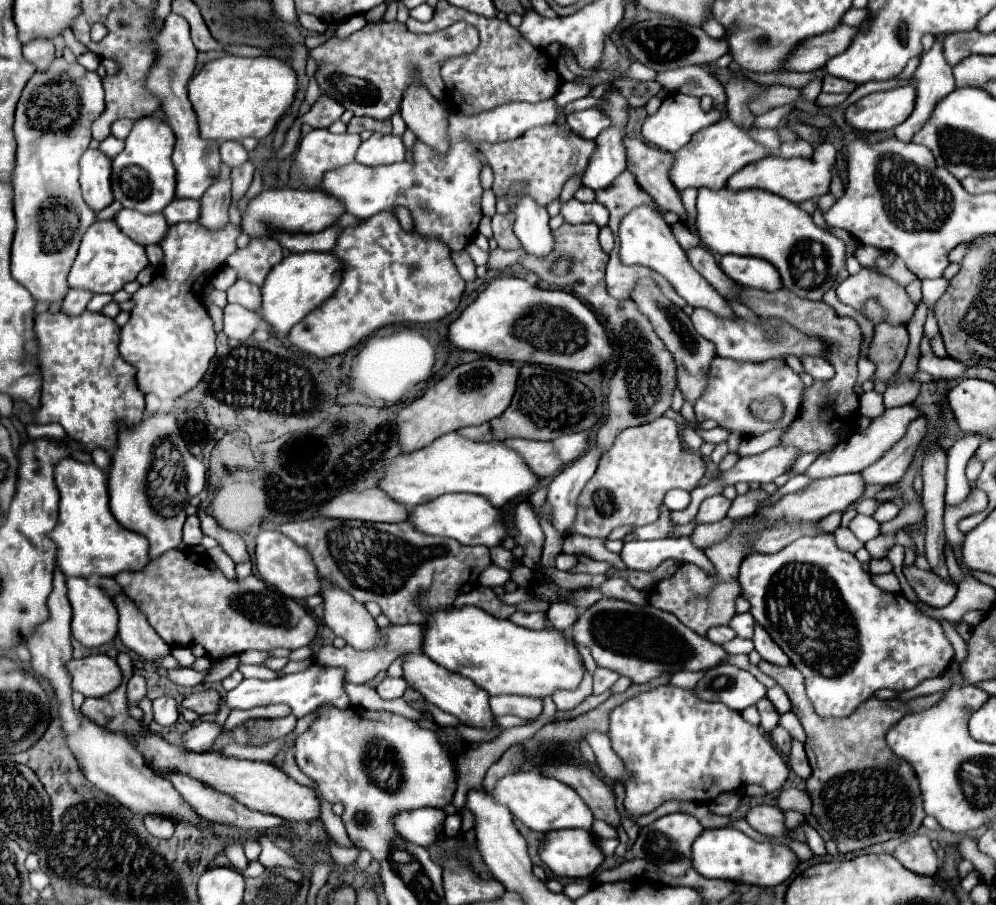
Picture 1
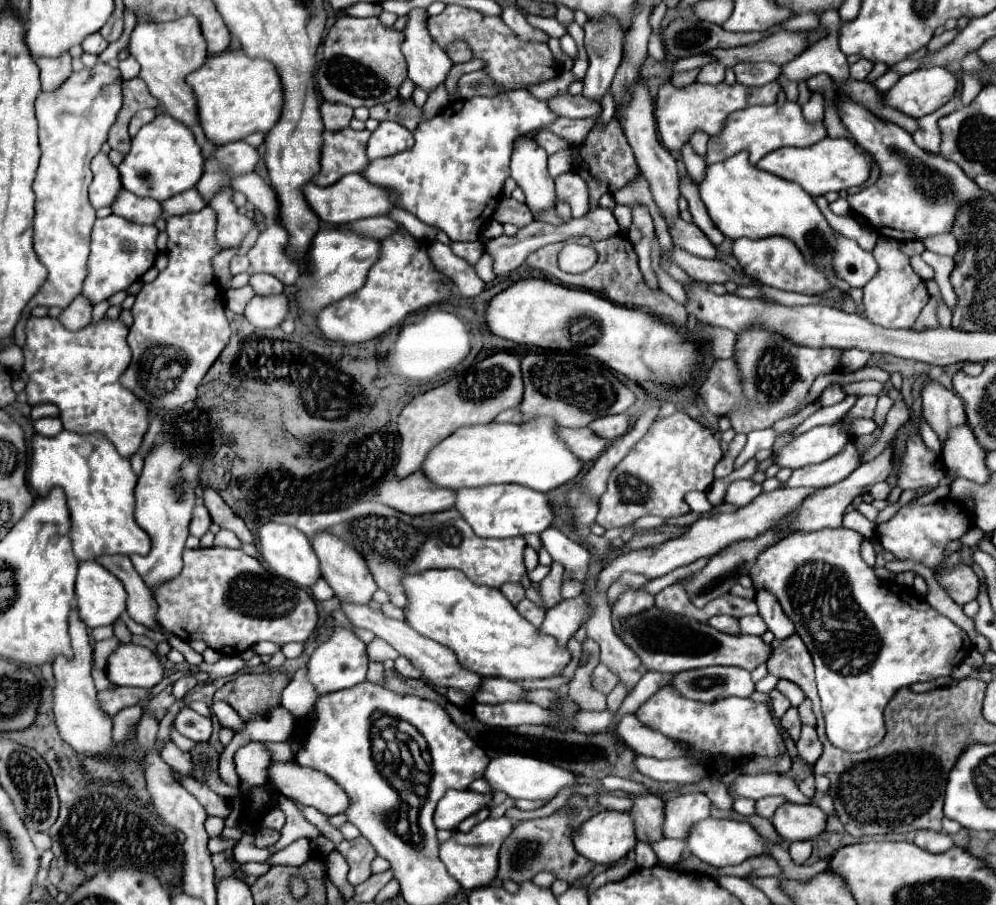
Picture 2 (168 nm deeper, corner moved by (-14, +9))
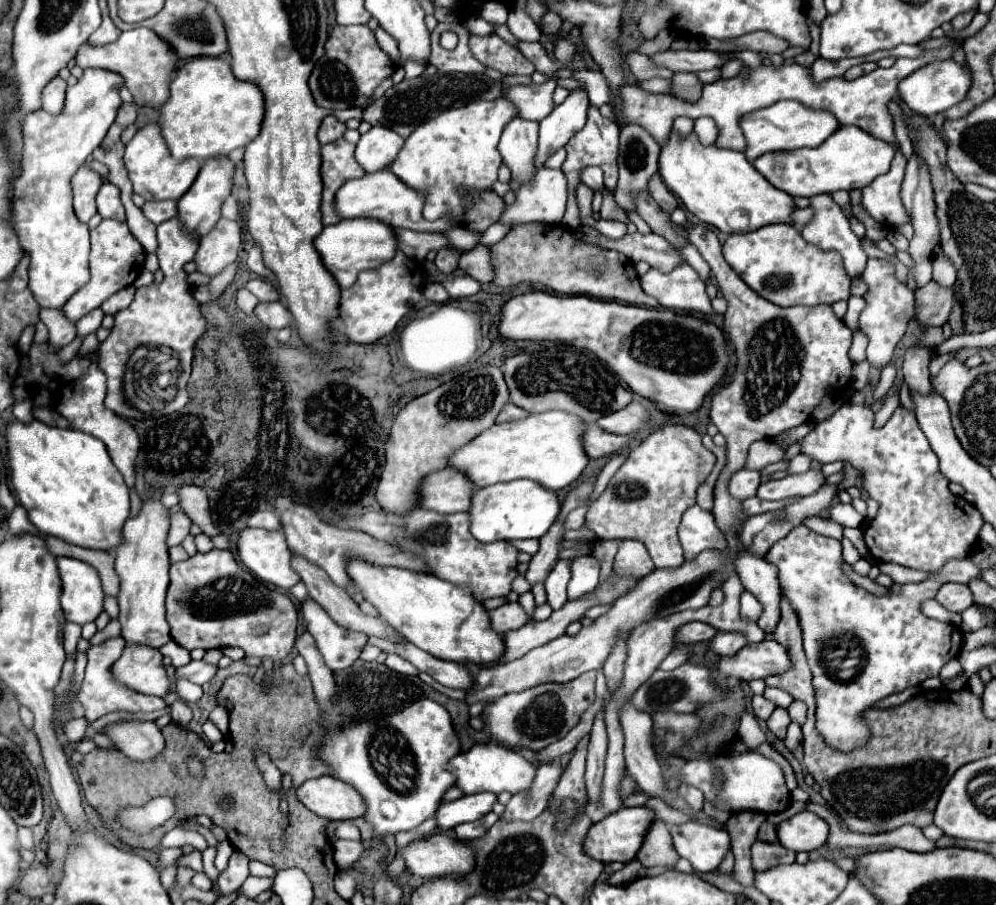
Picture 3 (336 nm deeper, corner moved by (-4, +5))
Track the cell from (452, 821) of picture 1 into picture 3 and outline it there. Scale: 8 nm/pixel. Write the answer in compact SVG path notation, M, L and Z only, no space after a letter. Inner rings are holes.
M487 813L483 819L477 819L477 821L471 821L471 823L461 823L455 827L455 835L459 841L463 839L479 839L483 837L489 827L493 827L493 823L497 821L499 817L495 813Z

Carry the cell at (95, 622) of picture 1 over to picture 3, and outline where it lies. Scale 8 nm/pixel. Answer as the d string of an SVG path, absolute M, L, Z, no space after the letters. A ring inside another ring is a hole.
M55 559L61 577L61 609L67 621L85 625L103 611L103 587L97 571L79 559Z

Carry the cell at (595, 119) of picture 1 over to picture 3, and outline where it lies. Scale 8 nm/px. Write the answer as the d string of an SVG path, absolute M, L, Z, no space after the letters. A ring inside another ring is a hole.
M551 81L541 85L503 85L501 97L513 103L523 119L541 121L553 111L553 89L555 85L551 85Z

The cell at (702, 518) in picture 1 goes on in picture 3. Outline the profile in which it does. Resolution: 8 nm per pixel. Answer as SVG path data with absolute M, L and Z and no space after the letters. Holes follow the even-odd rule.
M741 469L731 477L729 491L733 497L745 501L747 497L753 497L757 493L757 487L761 485L761 473L753 469Z

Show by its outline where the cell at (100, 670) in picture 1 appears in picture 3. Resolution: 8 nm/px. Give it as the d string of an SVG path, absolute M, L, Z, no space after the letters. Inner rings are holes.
M127 645L113 665L113 675L119 683L145 695L165 697L169 691L163 655L147 645Z

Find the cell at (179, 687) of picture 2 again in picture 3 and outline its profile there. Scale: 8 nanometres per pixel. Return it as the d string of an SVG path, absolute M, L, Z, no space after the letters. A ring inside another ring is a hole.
M191 661L177 669L177 677L185 677L197 685L203 685L203 683L211 681L217 675L217 671L219 671L217 665L209 665L205 661Z

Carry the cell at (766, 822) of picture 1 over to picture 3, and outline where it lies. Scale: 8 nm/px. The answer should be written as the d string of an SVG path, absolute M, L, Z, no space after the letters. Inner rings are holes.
M801 811L779 825L779 841L791 851L815 851L827 843L829 825L815 813Z

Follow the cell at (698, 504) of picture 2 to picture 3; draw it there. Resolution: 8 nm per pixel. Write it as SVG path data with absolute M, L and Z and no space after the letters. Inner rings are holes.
M699 505L689 507L679 523L679 543L685 559L693 561L705 549L723 551L727 547L725 535L719 531L713 515L703 511Z

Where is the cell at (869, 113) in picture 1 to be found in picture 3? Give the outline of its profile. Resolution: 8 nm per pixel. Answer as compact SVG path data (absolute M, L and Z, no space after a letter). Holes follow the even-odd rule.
M945 59L945 61L937 61L937 63L927 63L925 67L919 67L917 71L913 71L913 75L905 77L899 83L897 91L907 107L911 107L913 111L917 111L921 115L931 117L931 115L943 113L949 107L961 103L971 87L971 81L973 81L971 69L967 65L961 65L953 59Z

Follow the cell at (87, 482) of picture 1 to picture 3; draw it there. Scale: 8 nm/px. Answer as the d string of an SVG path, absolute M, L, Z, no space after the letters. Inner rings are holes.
M37 419L31 423L13 421L5 433L7 461L11 467L11 483L19 503L25 507L31 523L45 535L59 537L71 545L87 549L113 549L121 543L121 529L129 517L129 489L113 465L105 443L89 433L59 429Z

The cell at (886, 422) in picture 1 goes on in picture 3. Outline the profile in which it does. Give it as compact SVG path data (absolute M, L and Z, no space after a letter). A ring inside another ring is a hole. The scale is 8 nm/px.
M807 471L801 475L787 475L783 479L773 479L769 483L761 483L757 489L757 497L765 501L787 499L793 495L811 495L825 483L821 471Z

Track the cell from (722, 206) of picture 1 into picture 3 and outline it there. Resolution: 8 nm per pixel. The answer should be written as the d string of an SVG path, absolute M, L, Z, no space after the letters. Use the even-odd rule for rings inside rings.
M671 131L665 147L661 147L659 153L659 173L663 177L663 183L667 189L683 201L687 211L691 211L701 223L709 223L723 233L749 233L759 227L771 225L771 223L791 223L791 213L795 209L791 195L785 191L779 191L773 187L745 157L745 153L733 151L733 149L721 149L717 145L701 145L697 135L689 133L687 137L681 137L677 131Z

